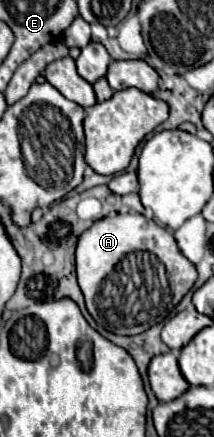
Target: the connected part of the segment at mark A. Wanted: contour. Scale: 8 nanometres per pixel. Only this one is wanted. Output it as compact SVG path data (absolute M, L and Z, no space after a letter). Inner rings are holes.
M137 212L115 214L115 216L111 214L93 222L93 226L85 230L79 238L75 250L75 268L91 316L105 330L123 336L141 334L151 326L163 322L167 316L171 316L175 306L181 302L181 298L191 290L191 286L197 280L197 270L179 252L173 232L167 230L165 226L159 226L155 220L147 220L143 214ZM135 252L149 252L149 256L153 256L149 266L151 278L143 278L141 284L135 286L135 298L133 294L129 298L129 292L123 284L105 286L105 282L109 274L115 272L115 266L127 254L135 254Z

